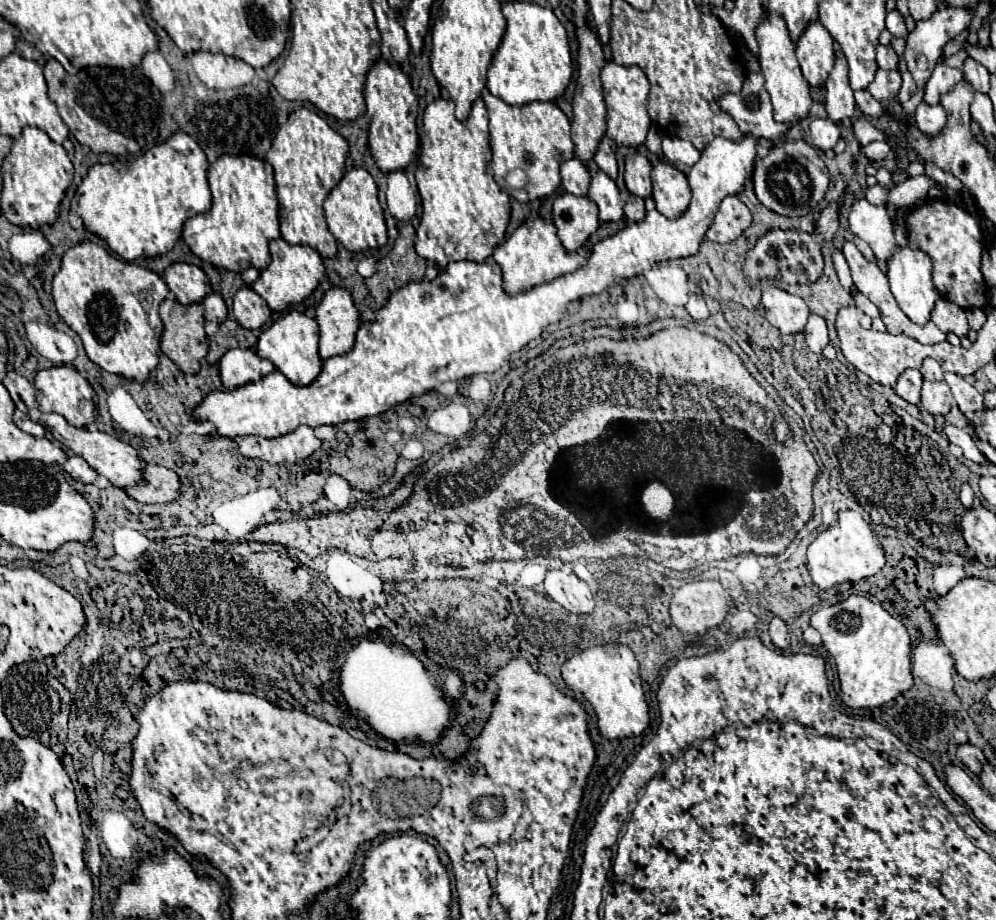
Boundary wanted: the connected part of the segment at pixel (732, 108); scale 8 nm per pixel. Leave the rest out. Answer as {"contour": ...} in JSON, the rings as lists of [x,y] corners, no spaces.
{"contour":[[[748,74],[740,94],[726,94],[718,100],[718,104],[732,114],[738,128],[744,134],[752,134],[756,138],[778,140],[790,130],[790,124],[778,124],[772,118],[772,102],[770,94],[764,88],[762,74]]]}

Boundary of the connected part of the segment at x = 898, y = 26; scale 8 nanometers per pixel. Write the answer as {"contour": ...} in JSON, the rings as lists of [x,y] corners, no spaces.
{"contour":[[[892,10],[892,12],[886,16],[886,28],[888,28],[896,38],[908,34],[908,30],[906,30],[906,26],[904,26],[904,18],[902,18],[902,14],[900,14],[898,10]]]}

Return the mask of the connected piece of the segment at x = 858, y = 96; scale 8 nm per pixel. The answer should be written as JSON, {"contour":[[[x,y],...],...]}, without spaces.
{"contour":[[[858,90],[854,92],[854,100],[858,104],[858,108],[864,112],[864,114],[870,114],[870,116],[882,116],[884,114],[884,108],[878,100],[872,98],[872,94],[868,94],[868,90]]]}

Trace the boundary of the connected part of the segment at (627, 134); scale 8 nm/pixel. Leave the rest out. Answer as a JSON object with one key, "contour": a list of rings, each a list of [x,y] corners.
{"contour":[[[612,60],[602,68],[602,86],[606,100],[606,136],[622,146],[640,146],[646,140],[646,134],[652,126],[648,116],[648,92],[650,84],[646,74],[638,66],[618,66]]]}

